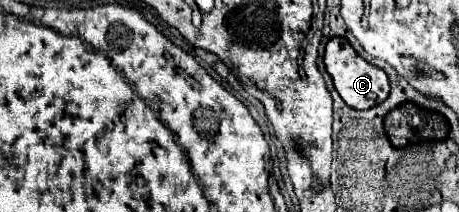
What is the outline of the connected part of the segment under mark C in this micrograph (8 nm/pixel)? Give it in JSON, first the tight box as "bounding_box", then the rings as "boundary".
{"bounding_box":[325,38,389,110],"boundary":[[[331,38],[327,42],[327,48],[325,48],[325,66],[327,66],[327,72],[329,76],[333,78],[333,84],[339,92],[339,96],[355,110],[367,110],[367,108],[373,108],[377,106],[379,102],[383,102],[387,96],[389,96],[389,78],[387,74],[365,62],[353,48],[351,44],[345,40],[345,38]]]}

